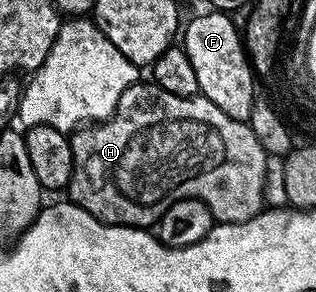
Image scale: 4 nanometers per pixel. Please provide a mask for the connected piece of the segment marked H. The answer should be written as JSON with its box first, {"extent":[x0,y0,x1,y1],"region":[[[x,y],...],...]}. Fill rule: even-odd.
{"extent":[66,81,270,229],"region":[[[141,81],[122,93],[111,117],[71,132],[70,138],[72,176],[66,188],[67,198],[104,223],[148,229],[174,201],[183,199],[203,199],[216,223],[250,221],[250,217],[265,210],[264,182],[270,156],[258,145],[258,137],[254,137],[245,120],[222,113],[214,101],[202,94],[178,97],[156,83]]]}

